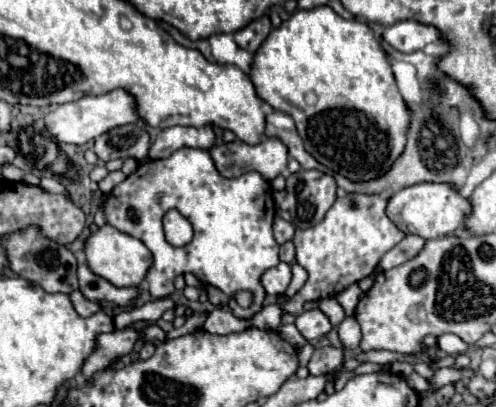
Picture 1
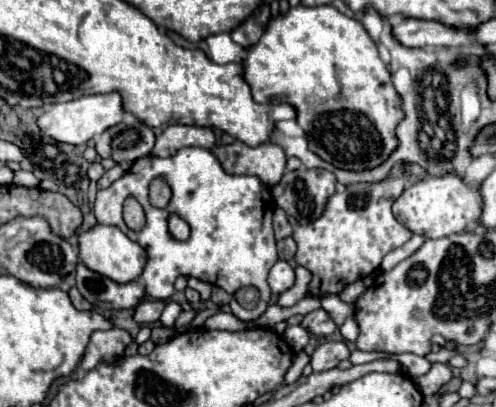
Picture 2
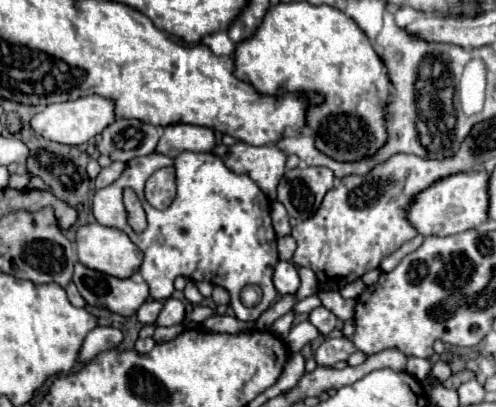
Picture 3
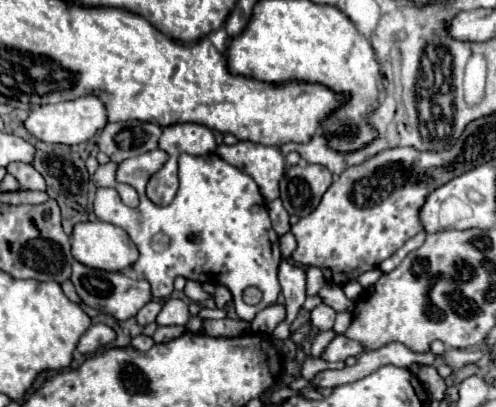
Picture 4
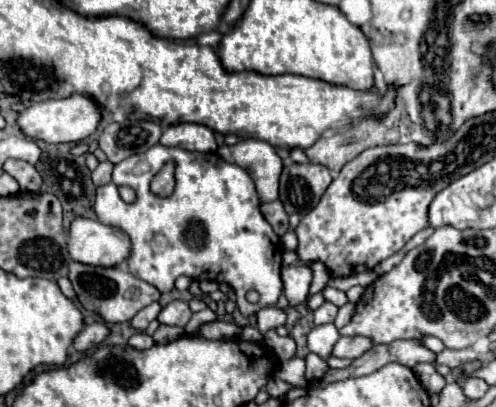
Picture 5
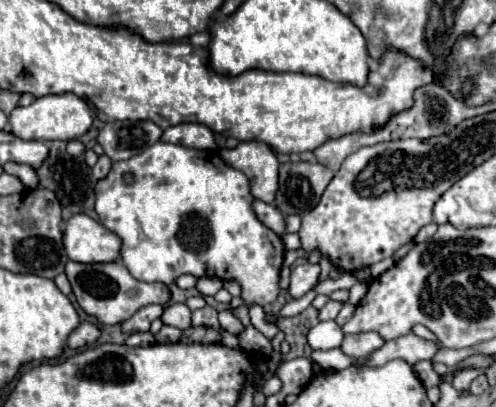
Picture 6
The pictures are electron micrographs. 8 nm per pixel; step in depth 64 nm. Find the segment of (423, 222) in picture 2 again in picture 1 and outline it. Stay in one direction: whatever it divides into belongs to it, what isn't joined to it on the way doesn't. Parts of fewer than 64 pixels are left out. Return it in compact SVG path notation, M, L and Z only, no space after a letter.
M430 182L402 188L388 200L388 206L386 206L388 218L404 234L416 234L416 236L422 236L424 240L440 238L458 230L468 212L470 212L468 198L462 198L450 184L430 184Z

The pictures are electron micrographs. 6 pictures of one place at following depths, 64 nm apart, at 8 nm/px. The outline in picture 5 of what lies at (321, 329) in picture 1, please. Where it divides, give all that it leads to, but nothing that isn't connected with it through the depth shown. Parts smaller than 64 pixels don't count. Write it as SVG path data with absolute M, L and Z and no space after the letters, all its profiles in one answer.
M324 302L318 310L314 310L314 324L320 326L320 324L330 324L330 322L334 322L336 312L338 312L338 308L336 308L334 304Z

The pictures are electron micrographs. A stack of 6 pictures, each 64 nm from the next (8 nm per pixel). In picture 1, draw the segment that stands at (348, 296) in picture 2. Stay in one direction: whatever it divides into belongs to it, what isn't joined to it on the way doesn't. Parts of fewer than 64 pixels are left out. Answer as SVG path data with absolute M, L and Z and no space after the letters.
M352 284L352 286L348 286L344 292L340 292L340 294L336 296L336 300L342 304L346 316L352 316L352 314L354 314L356 304L358 304L358 300L360 300L362 294L364 294L364 292L358 288L358 284Z

